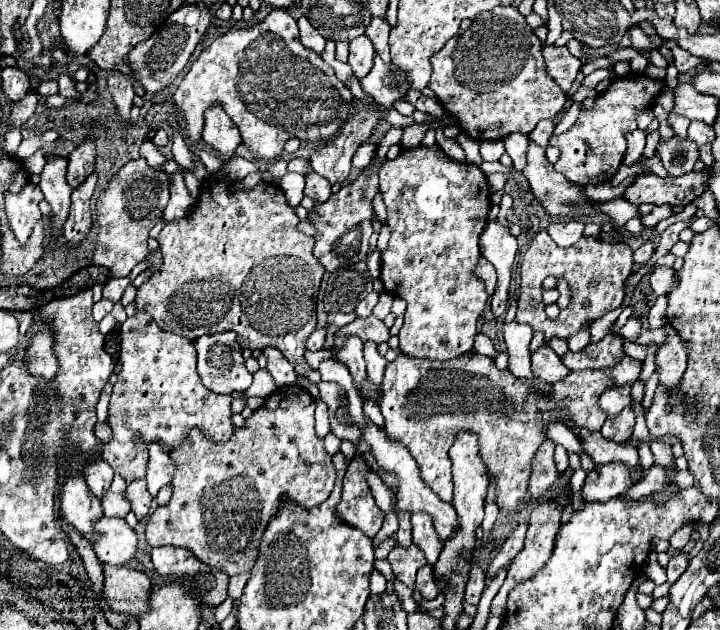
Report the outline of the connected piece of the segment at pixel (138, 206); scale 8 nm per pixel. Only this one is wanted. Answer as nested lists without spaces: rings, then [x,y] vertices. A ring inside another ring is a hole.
[[[136,159],[126,163],[122,171],[102,189],[98,201],[96,201],[96,223],[100,227],[98,233],[98,243],[96,243],[96,253],[94,253],[94,265],[102,265],[110,271],[112,277],[128,277],[132,267],[138,265],[146,253],[148,253],[148,233],[156,225],[156,221],[162,217],[164,207],[168,203],[168,175],[164,171],[148,167],[146,159]]]

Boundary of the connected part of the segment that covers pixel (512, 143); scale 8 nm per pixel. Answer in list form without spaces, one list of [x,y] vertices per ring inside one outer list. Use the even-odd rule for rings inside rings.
[[[514,133],[514,135],[506,137],[504,143],[506,143],[506,153],[510,155],[513,167],[518,171],[522,171],[527,163],[528,137],[526,135],[522,137],[520,133]]]

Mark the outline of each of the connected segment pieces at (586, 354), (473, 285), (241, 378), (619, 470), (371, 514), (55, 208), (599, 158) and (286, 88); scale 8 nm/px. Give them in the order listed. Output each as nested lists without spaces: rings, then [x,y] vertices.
[[[606,335],[602,341],[584,347],[580,353],[568,351],[560,359],[570,371],[580,371],[580,369],[608,369],[614,367],[622,357],[624,357],[622,337]]]
[[[416,147],[404,149],[394,161],[386,161],[378,171],[378,179],[380,193],[384,195],[388,209],[386,223],[392,231],[388,247],[382,251],[380,281],[390,295],[404,297],[408,301],[404,325],[398,335],[402,353],[430,361],[446,361],[468,353],[474,345],[476,321],[488,303],[484,283],[472,275],[480,259],[478,237],[490,211],[490,189],[486,175],[476,165],[448,159],[436,147]]]
[[[234,331],[226,333],[216,333],[216,335],[204,335],[194,343],[196,353],[198,353],[198,375],[204,383],[214,393],[234,393],[234,391],[246,391],[252,385],[252,375],[246,371],[244,357],[242,357],[242,347],[238,343],[238,337]]]
[[[608,463],[588,473],[582,497],[586,501],[608,501],[612,497],[626,493],[634,483],[642,479],[644,479],[642,465],[638,465],[638,471],[630,471],[628,467],[622,467],[622,463]]]
[[[356,455],[348,465],[348,471],[344,477],[342,501],[336,507],[336,515],[338,515],[338,521],[360,529],[370,539],[374,539],[382,527],[384,513],[376,507],[376,501],[370,495],[370,487],[366,483],[368,471],[370,471],[368,465],[362,461],[360,455]]]
[[[50,155],[44,171],[40,173],[38,187],[42,189],[46,201],[52,207],[52,217],[50,217],[52,231],[62,231],[62,225],[64,225],[68,211],[70,211],[72,187],[66,181],[66,171],[68,171],[68,159],[62,159],[58,155]]]
[[[630,73],[624,77],[612,79],[610,87],[600,93],[594,101],[592,109],[582,109],[578,121],[572,129],[562,135],[552,135],[550,145],[560,149],[560,159],[554,163],[554,169],[562,173],[568,181],[578,185],[604,183],[614,177],[618,171],[624,151],[626,151],[626,131],[634,131],[638,127],[636,115],[644,109],[650,109],[664,87],[662,79],[654,79],[646,73]]]
[[[274,9],[258,25],[230,29],[218,37],[192,63],[172,99],[184,113],[190,143],[202,140],[204,111],[218,101],[240,129],[254,159],[268,163],[280,159],[284,143],[292,137],[330,141],[354,111],[350,89],[336,79],[320,55],[300,43],[296,21],[282,9]]]

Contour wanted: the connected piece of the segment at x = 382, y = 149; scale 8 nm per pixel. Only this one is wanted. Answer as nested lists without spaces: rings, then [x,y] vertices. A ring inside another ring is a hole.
[[[392,127],[392,129],[386,133],[386,137],[380,141],[378,153],[386,155],[386,151],[388,151],[392,145],[396,145],[396,143],[400,141],[400,137],[402,137],[402,129],[400,129],[400,127]]]

